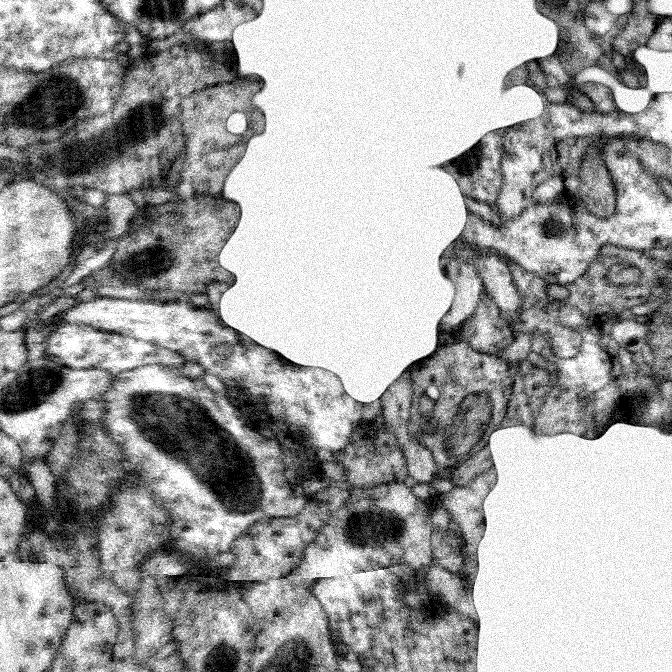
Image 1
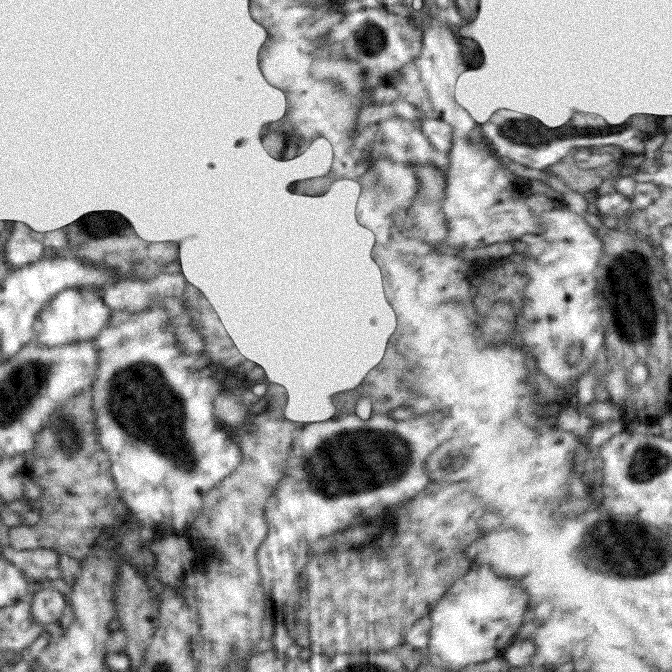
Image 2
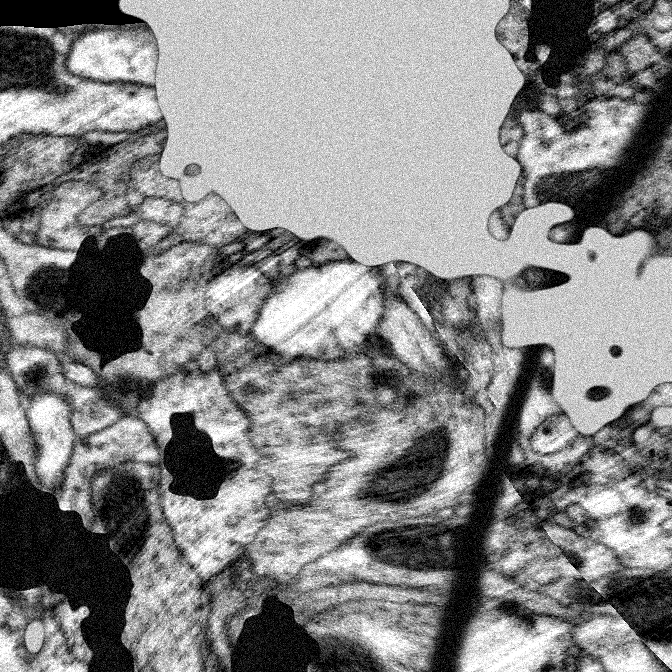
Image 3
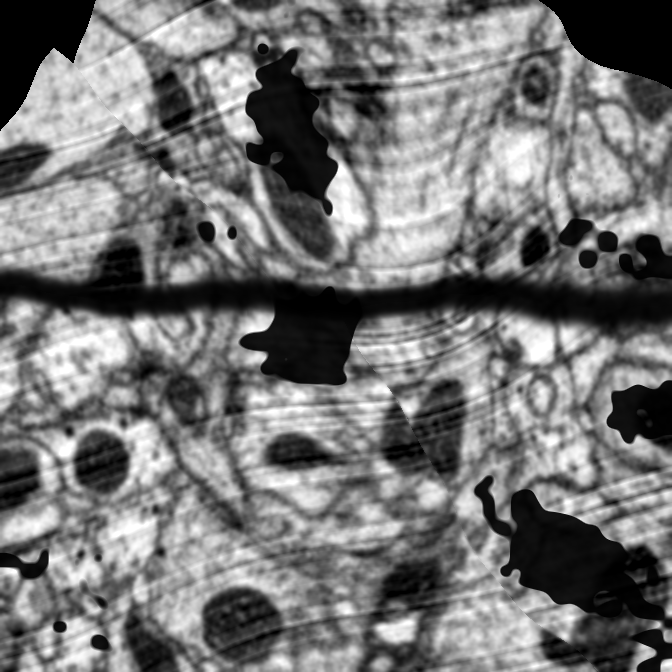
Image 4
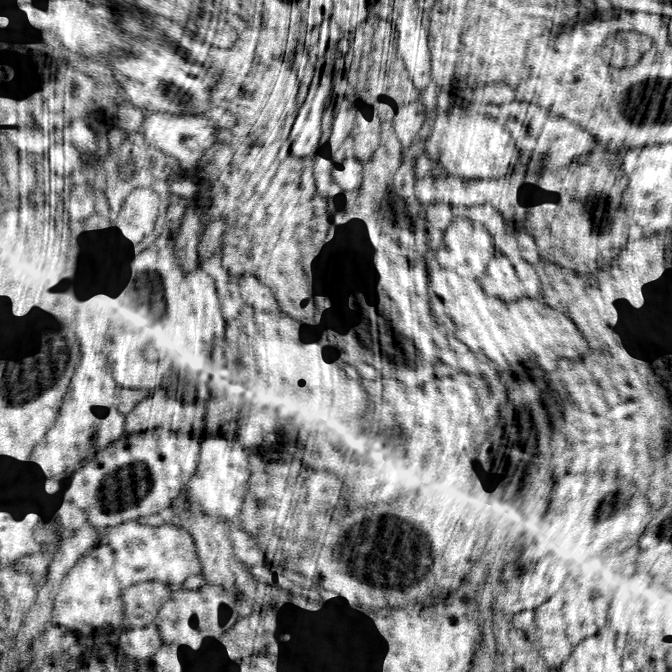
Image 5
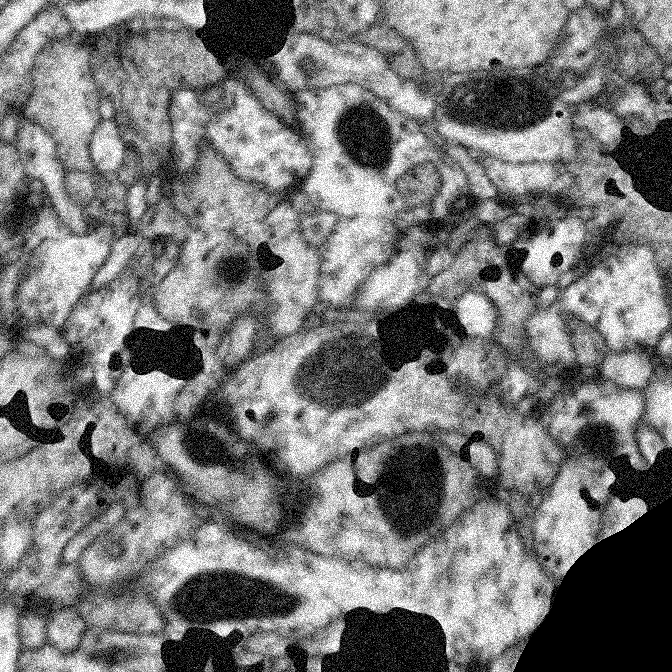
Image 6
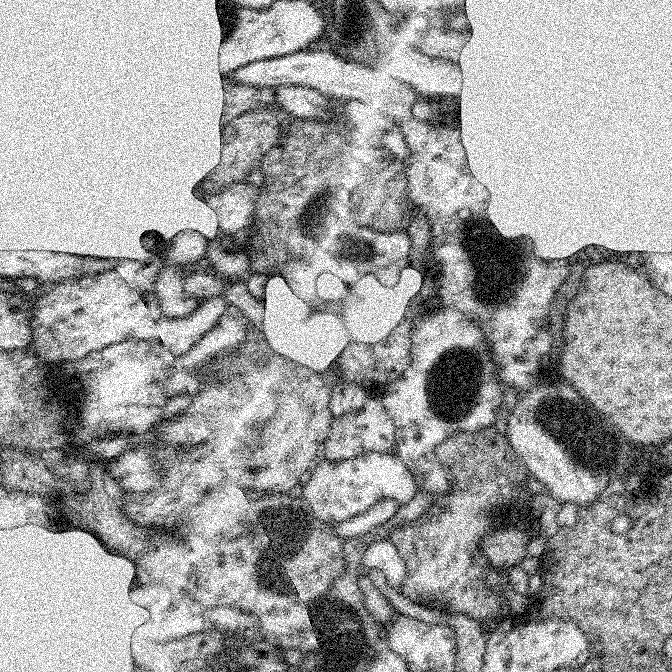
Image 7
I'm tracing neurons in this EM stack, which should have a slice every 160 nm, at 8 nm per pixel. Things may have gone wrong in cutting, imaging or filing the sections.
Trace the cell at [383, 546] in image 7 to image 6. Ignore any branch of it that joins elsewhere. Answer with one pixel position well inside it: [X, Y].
[479, 316]

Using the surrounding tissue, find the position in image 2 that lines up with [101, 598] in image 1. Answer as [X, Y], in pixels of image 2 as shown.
[51, 571]

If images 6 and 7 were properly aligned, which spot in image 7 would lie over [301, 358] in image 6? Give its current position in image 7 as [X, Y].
[269, 500]

